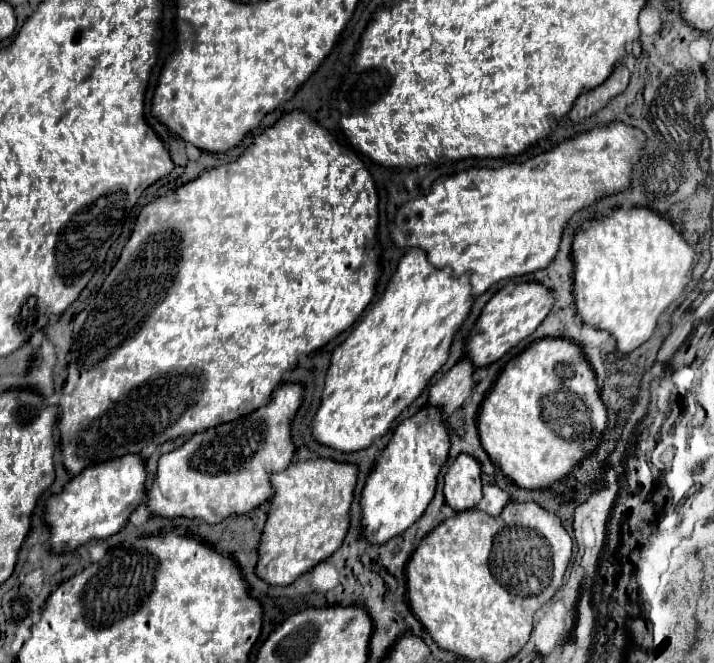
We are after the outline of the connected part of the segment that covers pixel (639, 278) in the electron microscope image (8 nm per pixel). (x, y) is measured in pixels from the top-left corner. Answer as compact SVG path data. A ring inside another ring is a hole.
M615 208L611 214L589 220L585 228L575 232L573 240L573 294L577 314L585 324L613 334L619 352L633 352L651 338L661 312L683 294L691 280L693 254L693 248L683 240L681 232L659 212L649 212L647 208Z

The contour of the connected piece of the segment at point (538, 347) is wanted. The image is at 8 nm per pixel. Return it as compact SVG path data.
M541 338L509 360L481 404L477 428L481 444L493 464L499 466L501 472L517 486L539 490L565 478L577 462L597 448L601 434L607 428L607 408L601 402L595 372L591 370L579 344L567 338Z

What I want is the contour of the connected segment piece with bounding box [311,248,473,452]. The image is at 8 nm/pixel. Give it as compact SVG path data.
M407 250L385 292L369 306L345 342L333 350L321 406L311 424L313 438L339 452L369 448L445 364L455 330L467 318L471 304L469 276L453 278L451 272L433 268L425 252Z

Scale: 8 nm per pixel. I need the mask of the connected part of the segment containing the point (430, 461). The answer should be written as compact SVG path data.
M423 408L395 428L393 438L389 440L383 454L375 460L375 466L369 472L365 488L361 492L361 536L369 544L383 544L403 534L409 526L413 526L421 518L421 514L425 512L427 504L435 494L437 474L441 472L441 466L447 460L447 452L449 452L449 432L437 408Z

